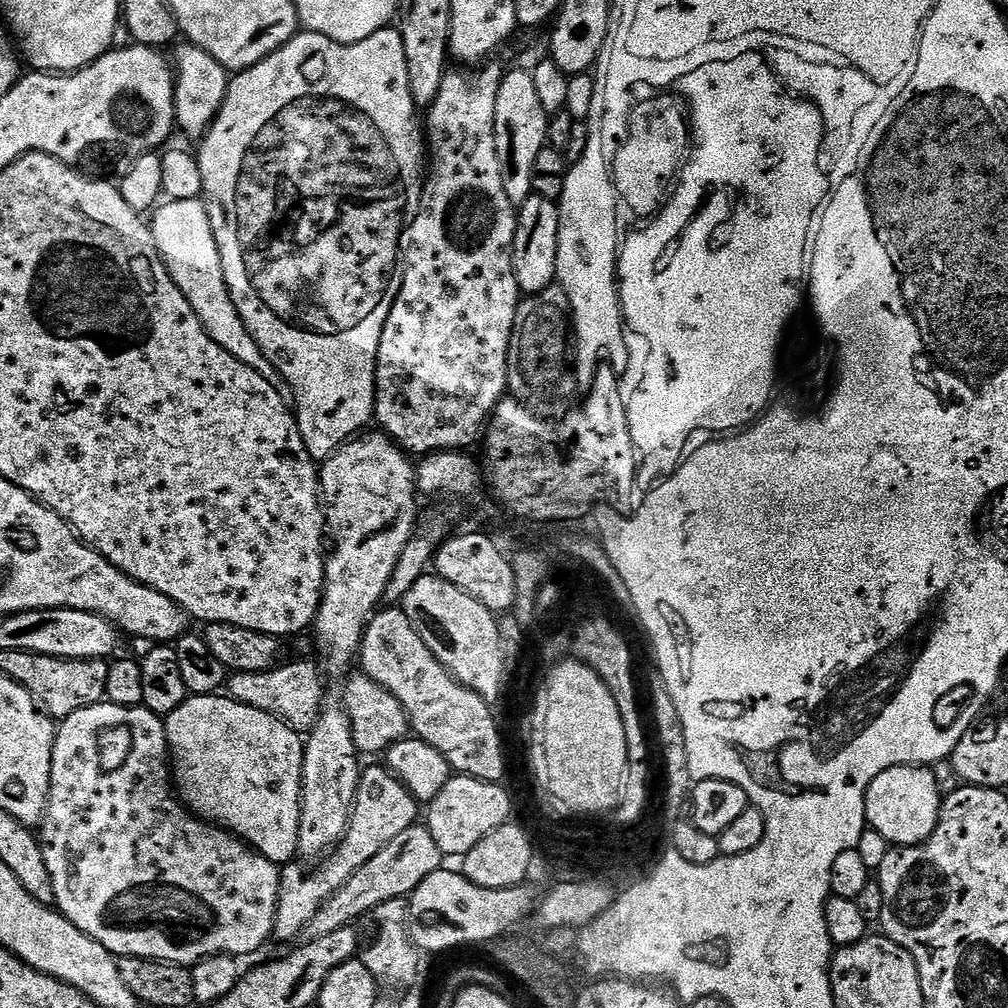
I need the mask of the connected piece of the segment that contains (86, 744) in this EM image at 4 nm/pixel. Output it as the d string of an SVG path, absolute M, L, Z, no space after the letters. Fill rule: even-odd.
M101 702L94 706L86 706L59 721L52 751L48 809L44 812L44 822L39 825L38 835L46 858L46 867L50 869L50 879L54 881L55 907L70 923L78 926L78 930L90 934L90 938L106 946L106 950L117 958L137 956L147 960L163 960L165 964L191 966L208 959L209 956L248 958L251 952L258 951L267 940L273 939L276 907L280 901L281 869L231 832L193 816L184 807L174 791L164 720L155 716L149 708L131 708Z

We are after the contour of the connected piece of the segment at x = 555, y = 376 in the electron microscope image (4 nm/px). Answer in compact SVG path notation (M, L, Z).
M559 283L551 284L533 296L521 299L516 317L514 330L510 334L510 350L508 351L508 392L521 404L527 404L537 414L556 414L559 408L564 408L576 396L578 377L570 359L570 341L573 339L572 307L565 288Z

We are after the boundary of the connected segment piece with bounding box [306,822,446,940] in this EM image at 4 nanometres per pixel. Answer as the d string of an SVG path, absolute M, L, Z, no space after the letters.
M423 823L411 824L390 846L382 846L362 870L355 872L332 895L327 902L314 914L314 918L309 922L306 929L307 935L313 940L322 938L326 934L334 934L334 930L342 930L355 925L359 916L366 917L372 914L380 904L390 902L392 899L405 899L412 895L415 888L430 874L434 874L445 863L445 856L438 850L438 842L434 842L434 834Z

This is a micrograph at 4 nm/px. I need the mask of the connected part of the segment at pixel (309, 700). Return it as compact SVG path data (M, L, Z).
M296 660L293 664L281 663L269 672L233 672L228 677L226 692L233 700L254 706L254 710L262 710L278 718L295 732L307 734L320 717L324 684L320 681L319 670L310 661Z

